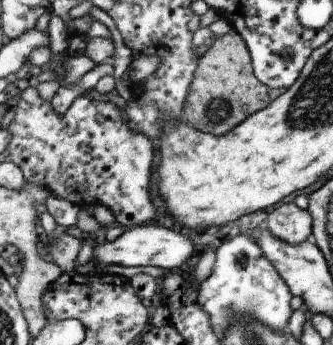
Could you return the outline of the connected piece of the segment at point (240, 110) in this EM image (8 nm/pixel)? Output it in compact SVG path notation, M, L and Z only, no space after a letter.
M232 28L228 34L217 38L205 54L198 58L198 65L184 102L184 120L204 133L213 136L226 135L246 118L269 106L270 102L269 88L255 76L250 52L243 37Z

